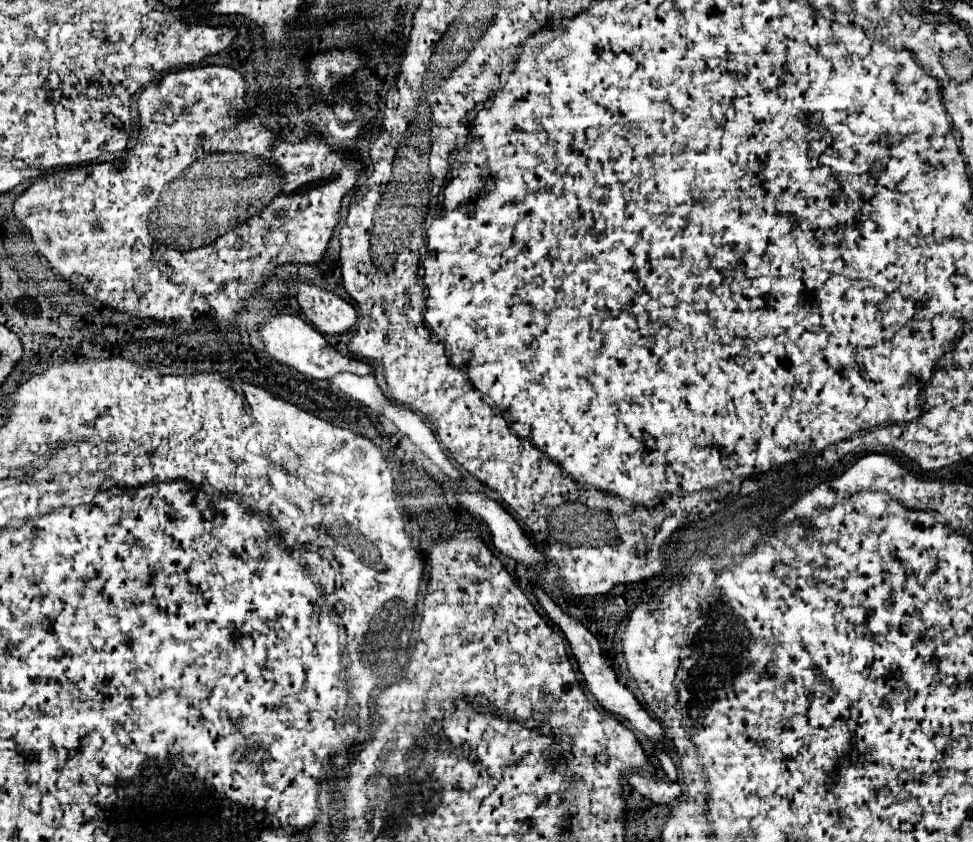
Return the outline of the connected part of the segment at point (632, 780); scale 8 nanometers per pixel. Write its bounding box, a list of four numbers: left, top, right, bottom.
[628,773,682,803]

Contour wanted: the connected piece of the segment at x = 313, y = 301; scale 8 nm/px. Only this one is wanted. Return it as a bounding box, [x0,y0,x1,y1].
[296,283,356,335]

